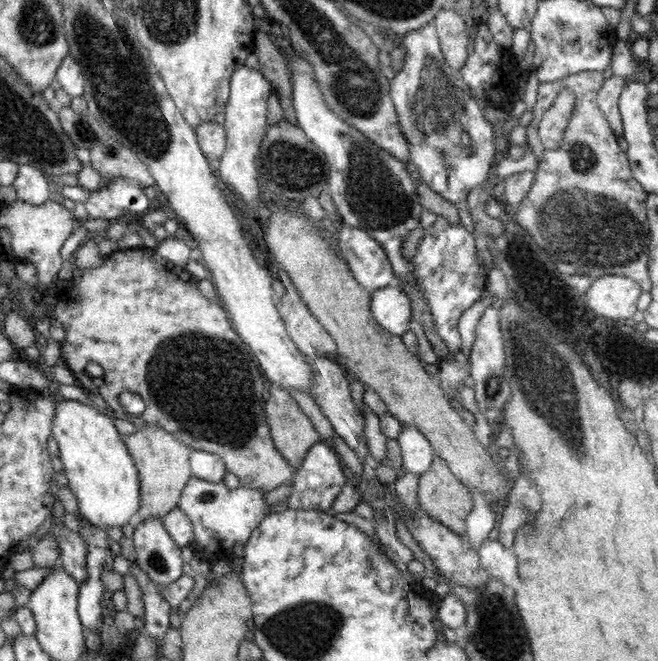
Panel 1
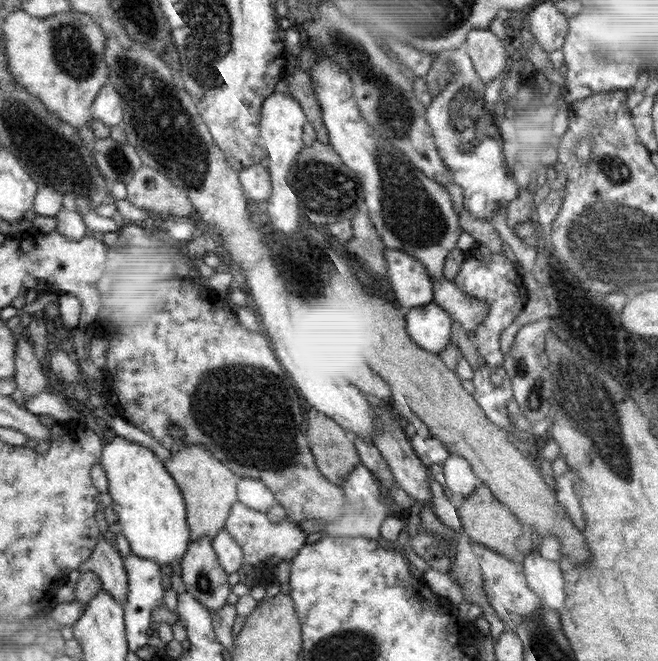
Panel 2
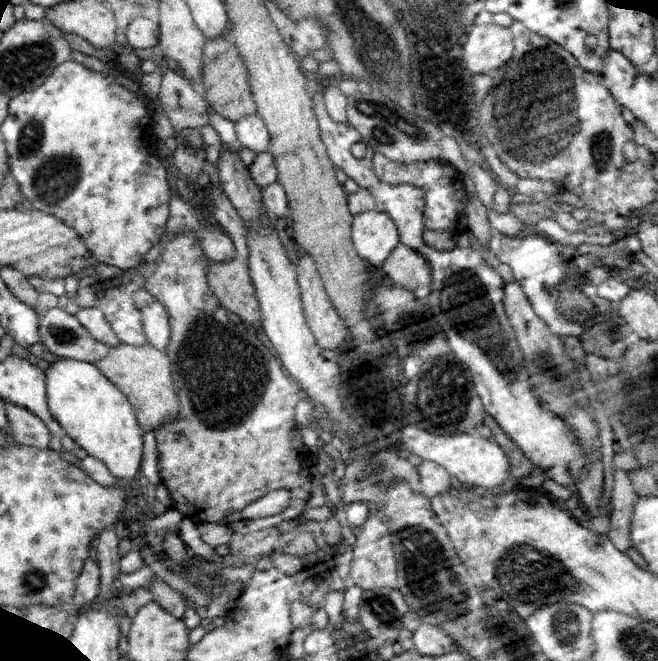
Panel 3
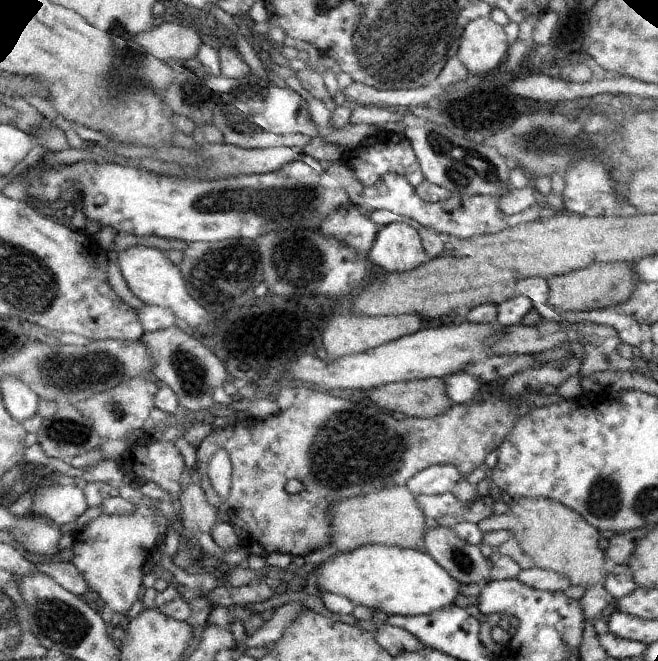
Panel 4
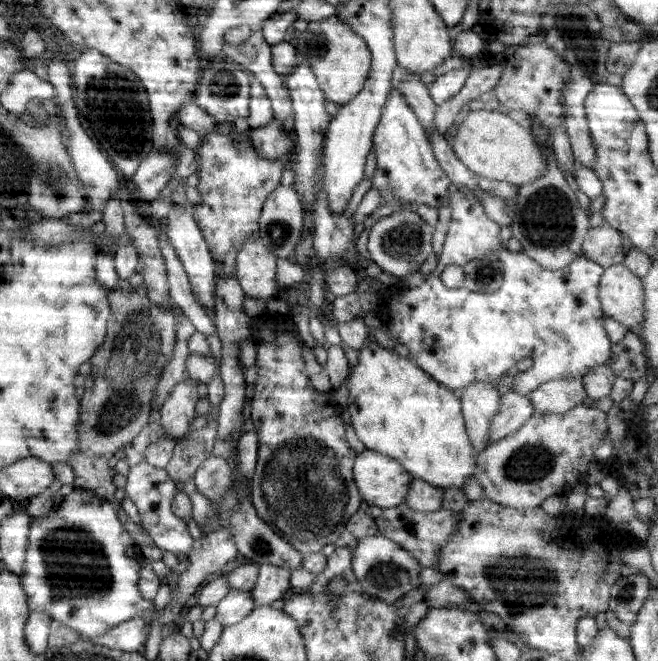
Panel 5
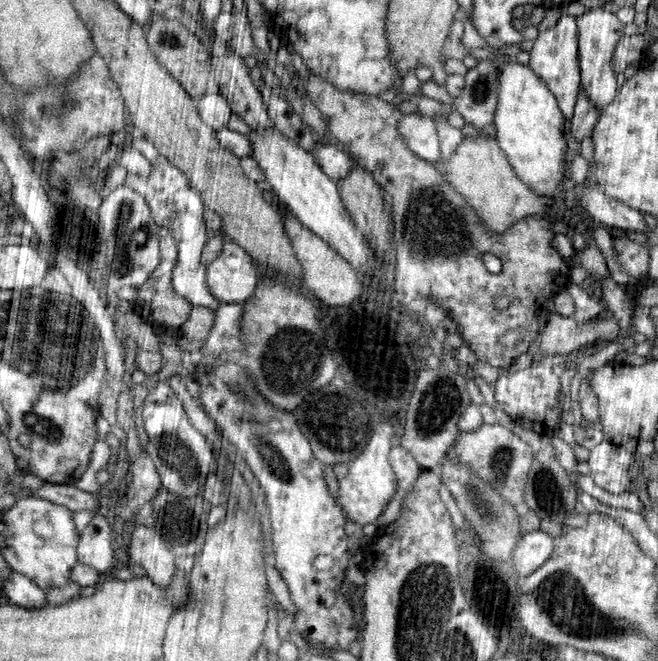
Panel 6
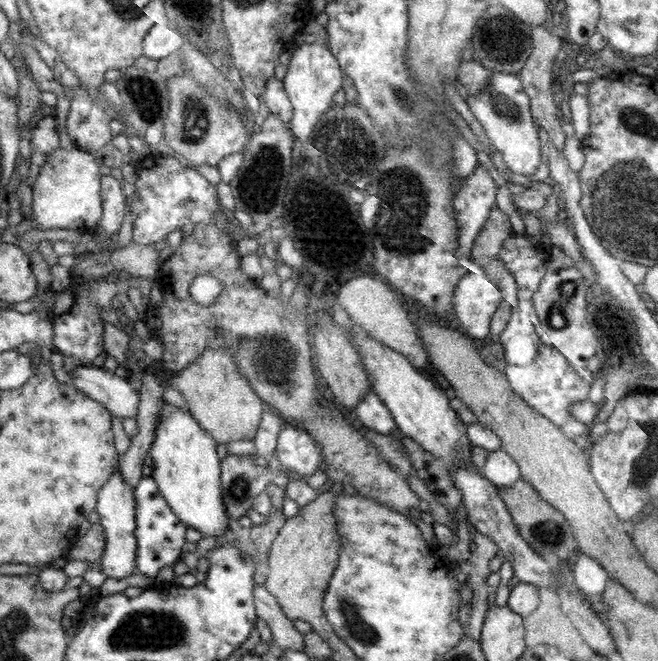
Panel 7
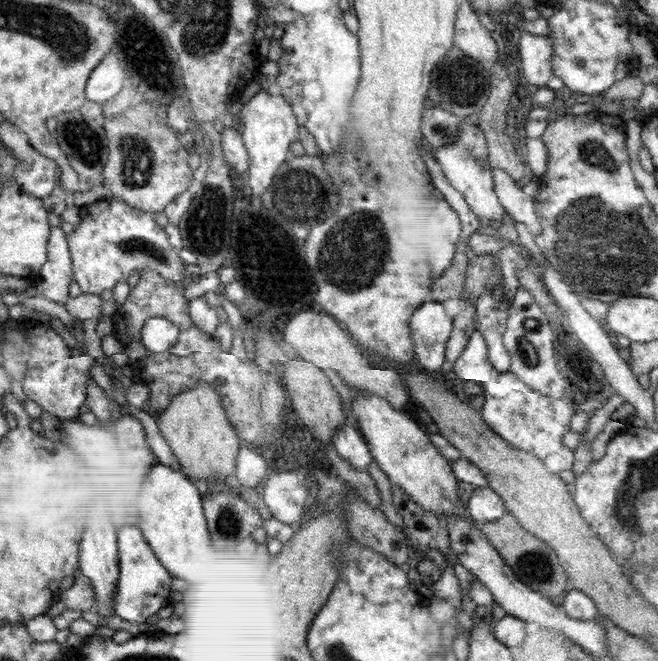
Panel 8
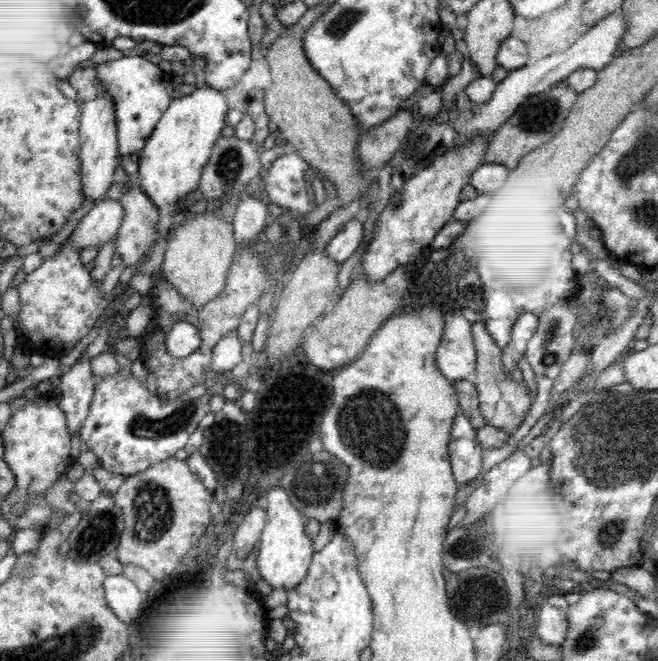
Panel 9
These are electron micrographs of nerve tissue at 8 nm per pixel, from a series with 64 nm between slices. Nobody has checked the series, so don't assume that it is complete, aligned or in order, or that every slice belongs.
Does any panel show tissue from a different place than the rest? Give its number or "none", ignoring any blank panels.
5

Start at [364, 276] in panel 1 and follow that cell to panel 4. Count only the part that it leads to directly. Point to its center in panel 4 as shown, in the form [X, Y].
[351, 226]

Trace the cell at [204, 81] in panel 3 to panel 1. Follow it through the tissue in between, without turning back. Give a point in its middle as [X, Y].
[444, 497]

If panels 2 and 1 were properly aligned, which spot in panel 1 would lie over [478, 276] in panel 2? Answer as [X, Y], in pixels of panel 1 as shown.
[440, 256]

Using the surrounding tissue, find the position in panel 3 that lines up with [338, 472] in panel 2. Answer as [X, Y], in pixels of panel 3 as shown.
[215, 266]

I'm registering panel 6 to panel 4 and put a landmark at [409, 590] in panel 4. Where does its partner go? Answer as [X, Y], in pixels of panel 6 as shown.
[536, 114]

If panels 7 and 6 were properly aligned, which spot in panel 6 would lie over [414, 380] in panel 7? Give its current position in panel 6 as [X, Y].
[295, 199]

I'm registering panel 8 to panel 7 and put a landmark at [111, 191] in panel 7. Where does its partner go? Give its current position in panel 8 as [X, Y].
[58, 238]

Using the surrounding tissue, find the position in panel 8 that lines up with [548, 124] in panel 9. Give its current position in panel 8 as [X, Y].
[547, 561]

